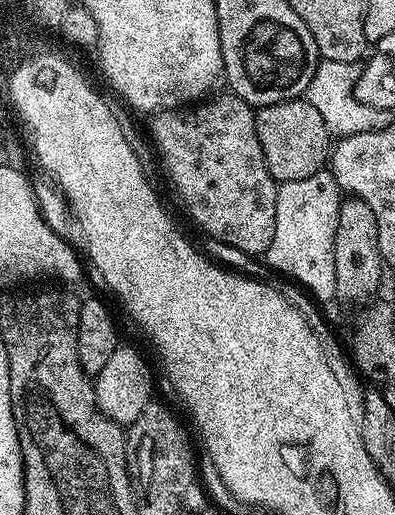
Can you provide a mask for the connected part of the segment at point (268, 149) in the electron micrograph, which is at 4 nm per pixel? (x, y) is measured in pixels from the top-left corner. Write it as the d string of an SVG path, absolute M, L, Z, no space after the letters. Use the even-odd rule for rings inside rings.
M304 98L285 100L279 104L269 104L263 108L258 108L254 113L254 125L262 153L266 159L266 165L275 181L285 182L287 180L299 180L300 178L312 178L316 173L327 167L328 157L332 151L332 135L326 128L320 112L308 100Z

